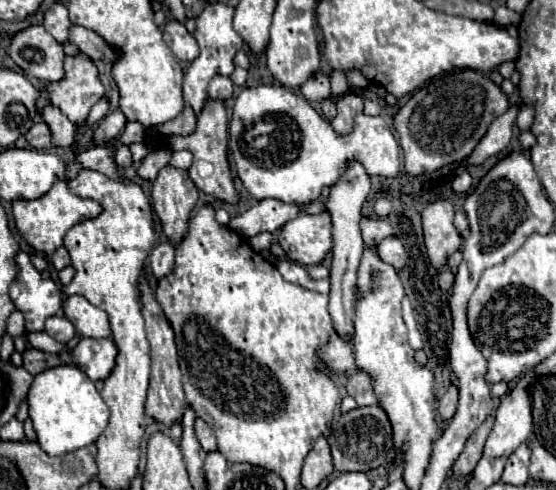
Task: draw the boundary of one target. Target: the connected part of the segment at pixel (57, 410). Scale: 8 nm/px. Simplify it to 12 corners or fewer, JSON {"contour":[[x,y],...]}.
{"contour":[[73,364],[47,368],[27,394],[39,446],[61,456],[109,422]]}

